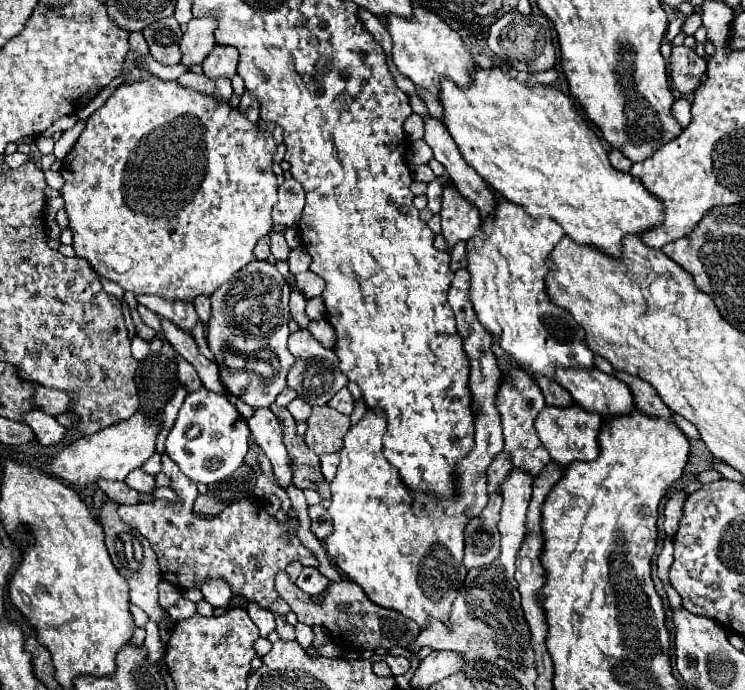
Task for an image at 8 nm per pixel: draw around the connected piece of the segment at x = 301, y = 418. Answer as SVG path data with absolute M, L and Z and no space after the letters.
M296 398L296 400L292 400L292 404L288 404L288 412L294 416L296 422L306 422L310 416L310 406L304 400Z

